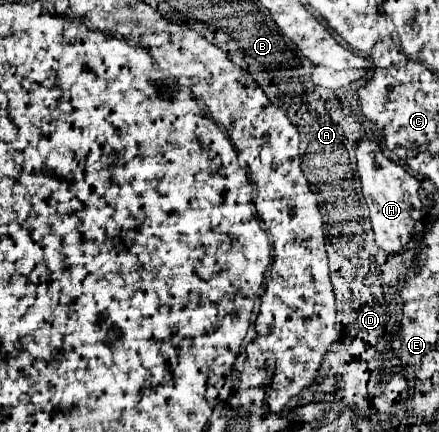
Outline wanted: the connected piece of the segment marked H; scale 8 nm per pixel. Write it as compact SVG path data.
M362 138L356 148L358 160L358 176L362 180L362 194L370 208L370 222L374 230L374 240L378 248L386 252L386 256L396 256L406 250L406 244L414 236L414 226L422 218L422 202L418 196L420 182L412 174L408 174L402 166L388 160L378 142Z

